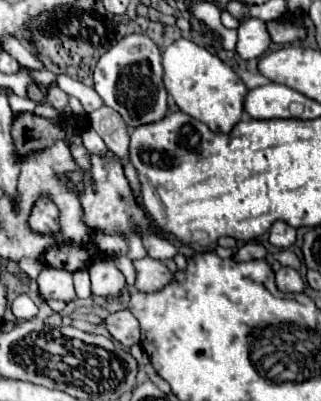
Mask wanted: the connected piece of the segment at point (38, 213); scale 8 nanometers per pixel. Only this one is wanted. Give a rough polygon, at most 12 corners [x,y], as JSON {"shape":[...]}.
{"shape":[[38,199],[30,227],[38,233],[58,229],[58,209],[48,199]]}

